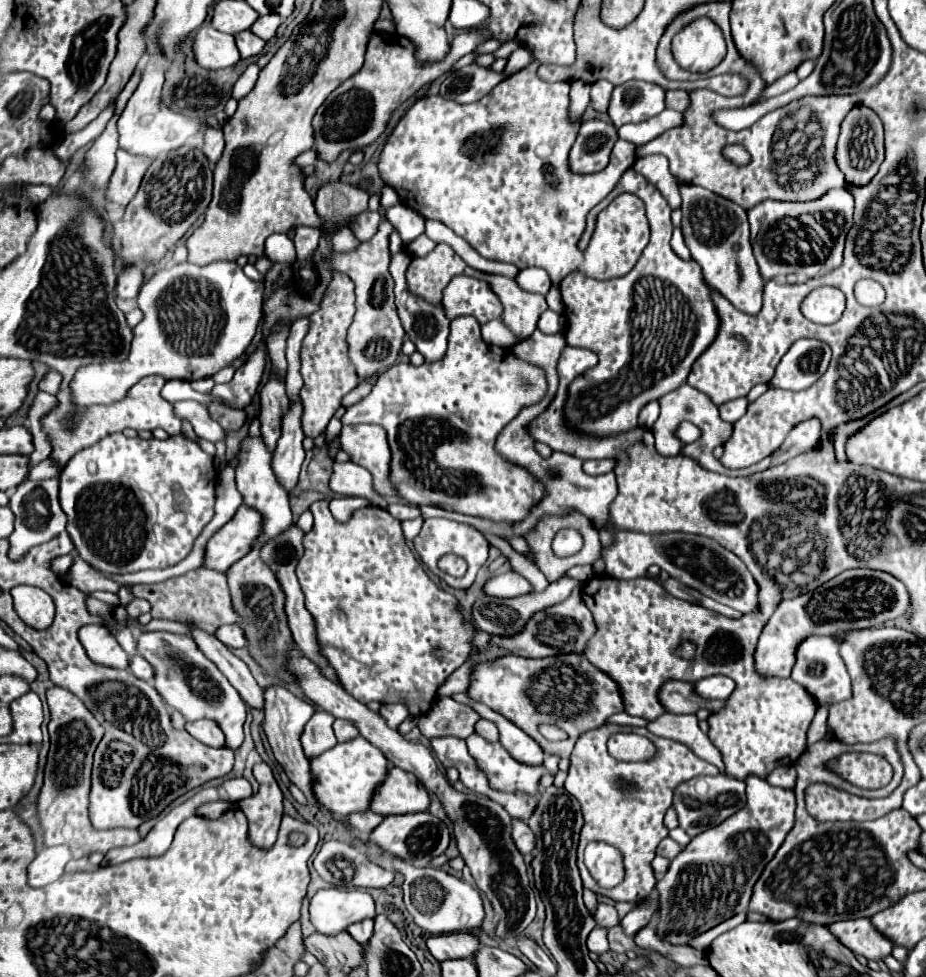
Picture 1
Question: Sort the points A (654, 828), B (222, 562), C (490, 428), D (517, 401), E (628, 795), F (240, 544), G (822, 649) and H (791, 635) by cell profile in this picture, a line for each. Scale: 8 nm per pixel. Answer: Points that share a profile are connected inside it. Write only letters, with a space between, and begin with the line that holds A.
A E
B F
C D
G
H

